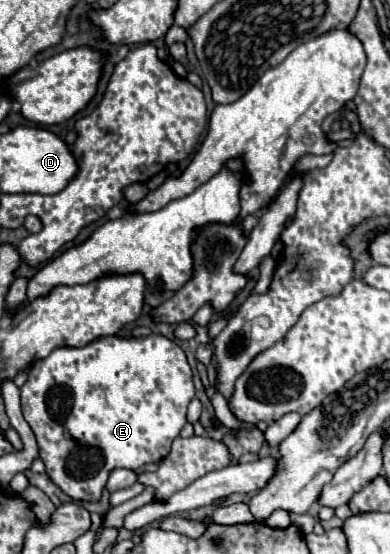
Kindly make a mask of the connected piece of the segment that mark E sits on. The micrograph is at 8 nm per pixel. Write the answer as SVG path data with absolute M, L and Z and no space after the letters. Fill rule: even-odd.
M155 333L149 335L149 337L129 337L129 339L111 335L111 337L99 337L85 347L57 347L45 359L39 359L33 365L25 385L21 387L21 411L23 411L25 421L29 423L29 427L35 433L39 459L45 463L45 473L49 475L49 479L65 495L69 495L75 501L97 501L101 497L101 491L103 491L103 487L107 483L107 477L113 469L119 469L119 467L137 469L137 467L143 467L147 463L159 463L169 453L171 441L179 435L179 431L183 429L183 425L187 421L185 419L187 405L193 397L195 397L195 387L193 387L193 379L191 379L191 367L189 367L187 357L185 357L185 353L179 345L175 345L173 341L169 341L163 335L155 337Z

